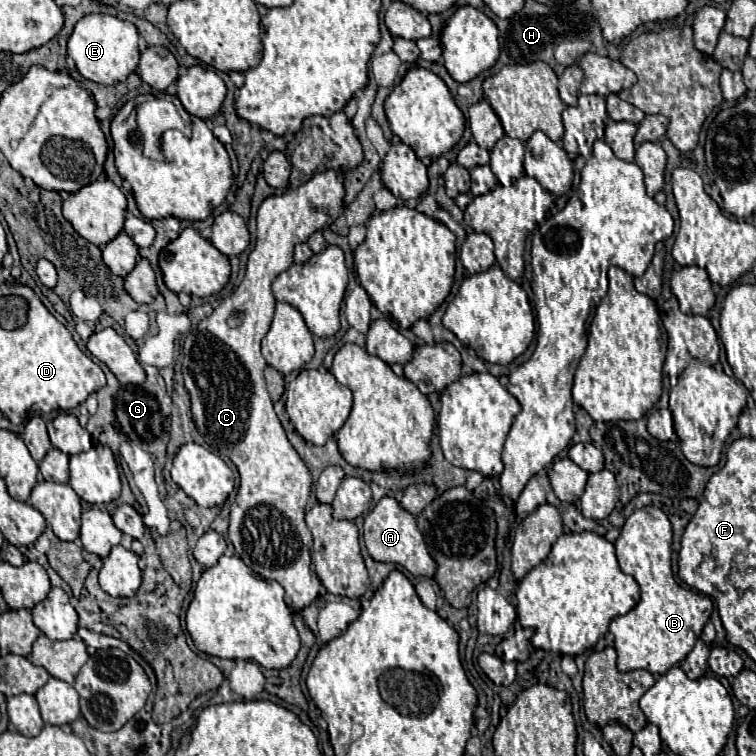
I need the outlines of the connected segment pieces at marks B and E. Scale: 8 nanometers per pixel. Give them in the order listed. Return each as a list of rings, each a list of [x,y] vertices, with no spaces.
[[[658,507],[636,509],[624,523],[616,539],[618,563],[624,573],[634,575],[640,585],[638,605],[610,623],[614,647],[618,653],[618,669],[646,669],[652,675],[662,675],[678,665],[698,641],[704,625],[712,615],[712,599],[704,593],[680,587],[670,567],[672,525]]]
[[[102,13],[84,15],[76,23],[74,33],[68,39],[68,55],[74,59],[76,69],[84,79],[102,85],[114,85],[126,81],[126,77],[136,71],[140,59],[138,31],[130,21],[122,21],[112,15],[102,15]]]

